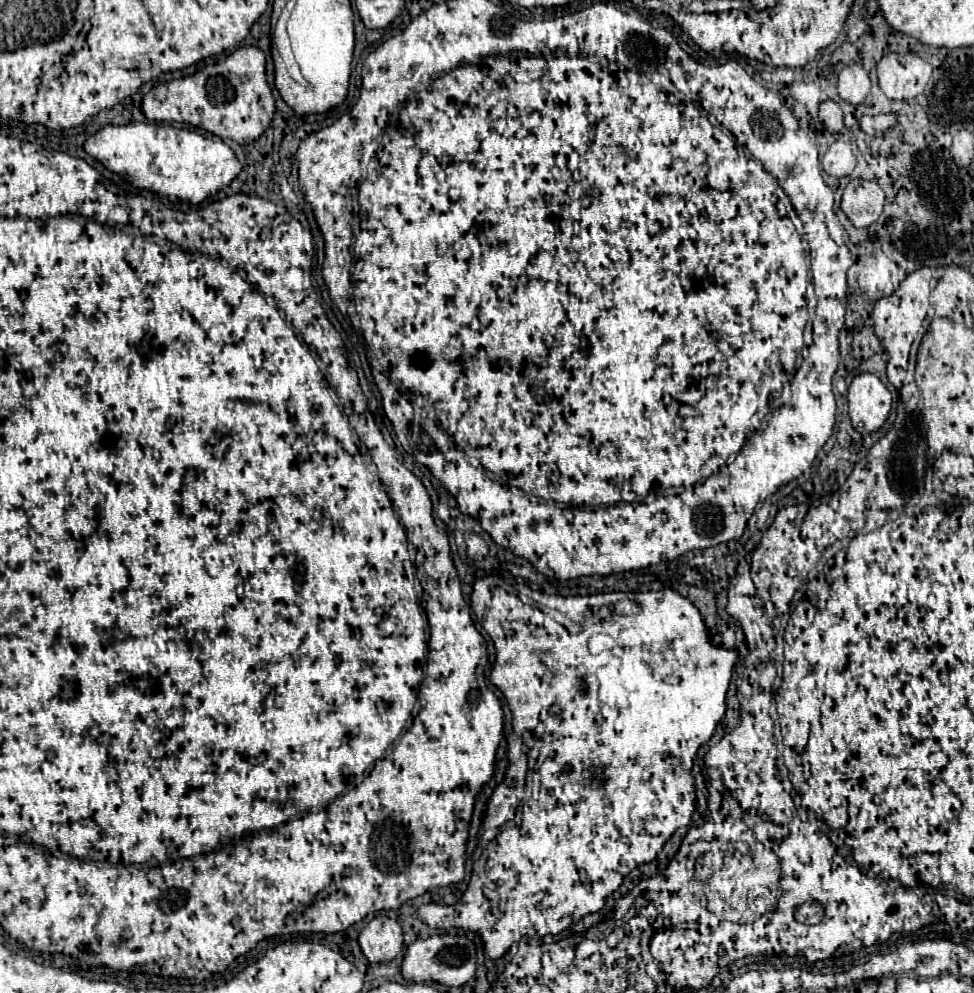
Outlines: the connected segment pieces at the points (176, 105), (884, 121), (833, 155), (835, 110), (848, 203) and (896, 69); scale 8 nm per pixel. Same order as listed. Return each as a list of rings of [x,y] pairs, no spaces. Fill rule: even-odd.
[[[247,46],[247,48],[237,48],[235,52],[231,52],[225,60],[215,62],[215,64],[207,64],[205,68],[197,70],[191,76],[179,78],[179,80],[171,80],[167,82],[167,96],[165,100],[157,100],[153,92],[143,96],[141,102],[141,110],[145,114],[147,120],[151,122],[187,122],[196,128],[203,128],[211,134],[217,134],[221,138],[231,138],[237,144],[247,144],[257,140],[267,126],[273,120],[275,114],[275,98],[272,88],[266,79],[266,55],[255,46]]]
[[[877,116],[877,118],[861,118],[861,130],[863,132],[885,132],[889,124],[893,122],[893,116]],[[865,122],[865,124],[863,124]]]
[[[835,140],[827,154],[823,156],[821,160],[823,164],[823,170],[829,174],[829,176],[835,176],[835,178],[843,178],[843,176],[849,176],[855,168],[855,152],[851,148],[849,142],[841,142],[841,140]]]
[[[825,100],[819,106],[819,120],[825,124],[829,132],[839,132],[843,128],[843,112],[837,102]]]
[[[851,180],[841,198],[841,210],[855,228],[871,226],[883,212],[885,194],[873,180]]]
[[[885,54],[877,64],[879,88],[889,100],[909,100],[923,94],[931,66],[917,54]]]

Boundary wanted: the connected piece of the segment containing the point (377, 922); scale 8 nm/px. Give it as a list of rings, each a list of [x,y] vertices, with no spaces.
[[[375,916],[359,934],[359,944],[371,964],[391,962],[403,950],[403,930],[393,918]]]

